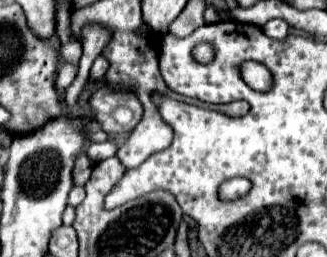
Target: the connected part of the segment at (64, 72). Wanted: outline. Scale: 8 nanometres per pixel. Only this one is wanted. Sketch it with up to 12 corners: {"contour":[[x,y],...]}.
{"contour":[[63,62],[55,88],[65,92],[75,80],[73,64]]}

